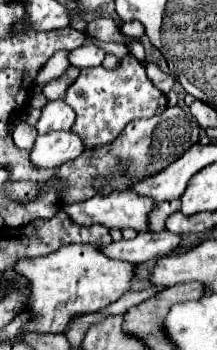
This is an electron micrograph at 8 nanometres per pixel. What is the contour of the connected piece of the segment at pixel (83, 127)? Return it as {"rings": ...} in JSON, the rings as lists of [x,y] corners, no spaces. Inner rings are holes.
{"rings":[[[132,54],[120,58],[118,66],[108,70],[104,66],[80,70],[76,82],[66,90],[64,98],[76,112],[76,122],[72,130],[80,134],[86,142],[86,150],[94,150],[96,146],[110,144],[130,120],[136,118],[152,118],[166,108],[166,96],[146,78],[144,64],[138,62]]]}

